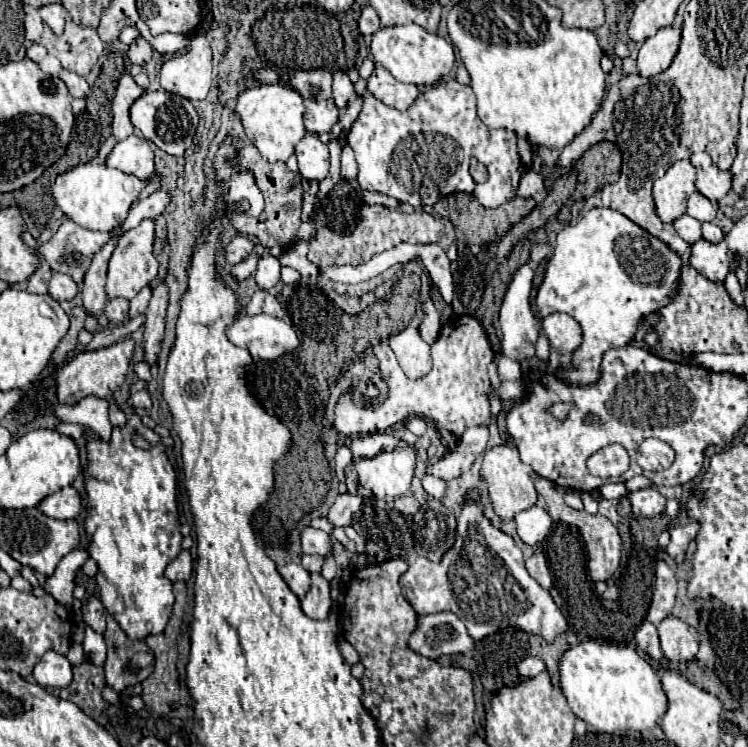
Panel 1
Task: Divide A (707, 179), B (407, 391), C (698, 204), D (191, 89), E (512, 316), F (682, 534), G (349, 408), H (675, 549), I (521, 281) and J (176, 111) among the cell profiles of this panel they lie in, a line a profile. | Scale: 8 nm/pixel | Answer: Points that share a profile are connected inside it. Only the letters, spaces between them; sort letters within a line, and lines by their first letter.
A
B G
C
D
E I
F H
J

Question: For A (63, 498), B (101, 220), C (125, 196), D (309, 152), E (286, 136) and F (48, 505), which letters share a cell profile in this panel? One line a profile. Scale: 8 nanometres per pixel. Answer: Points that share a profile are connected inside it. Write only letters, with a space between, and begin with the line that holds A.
A F
B C
D
E

